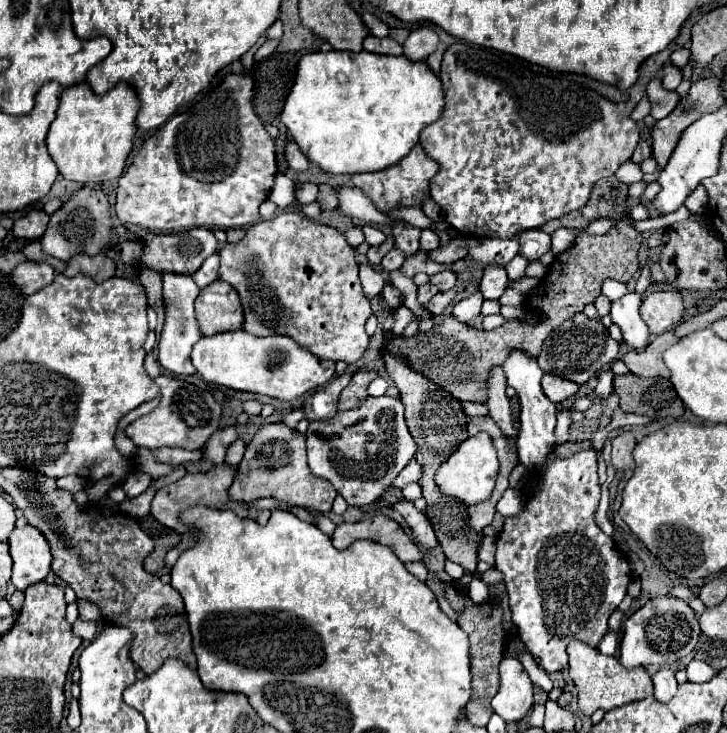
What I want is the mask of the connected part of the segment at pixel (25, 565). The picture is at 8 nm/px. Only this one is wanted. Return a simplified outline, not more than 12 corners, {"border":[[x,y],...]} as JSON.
{"border":[[39,529],[9,535],[11,583],[25,591],[45,581],[51,549]]}

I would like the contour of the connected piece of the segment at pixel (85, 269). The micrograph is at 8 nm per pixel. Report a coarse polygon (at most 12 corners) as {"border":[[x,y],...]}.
{"border":[[105,253],[97,257],[77,255],[65,275],[83,273],[95,283],[115,275],[115,261]]}

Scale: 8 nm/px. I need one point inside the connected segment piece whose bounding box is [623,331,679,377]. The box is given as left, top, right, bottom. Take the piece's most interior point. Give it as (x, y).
(649, 363)

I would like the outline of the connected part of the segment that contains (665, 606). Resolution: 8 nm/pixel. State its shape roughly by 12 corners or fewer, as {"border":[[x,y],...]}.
{"border":[[669,593],[623,619],[619,663],[695,651],[695,611]]}

